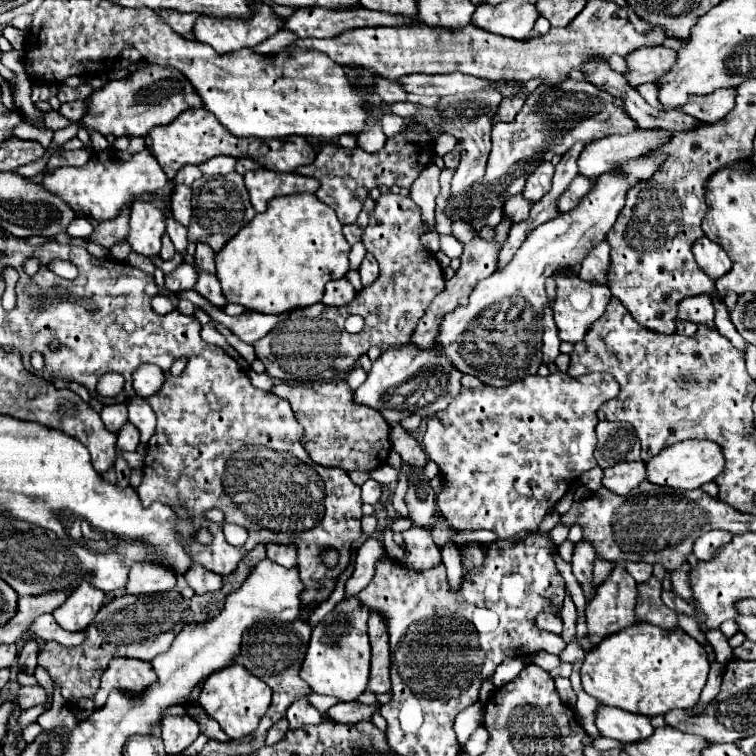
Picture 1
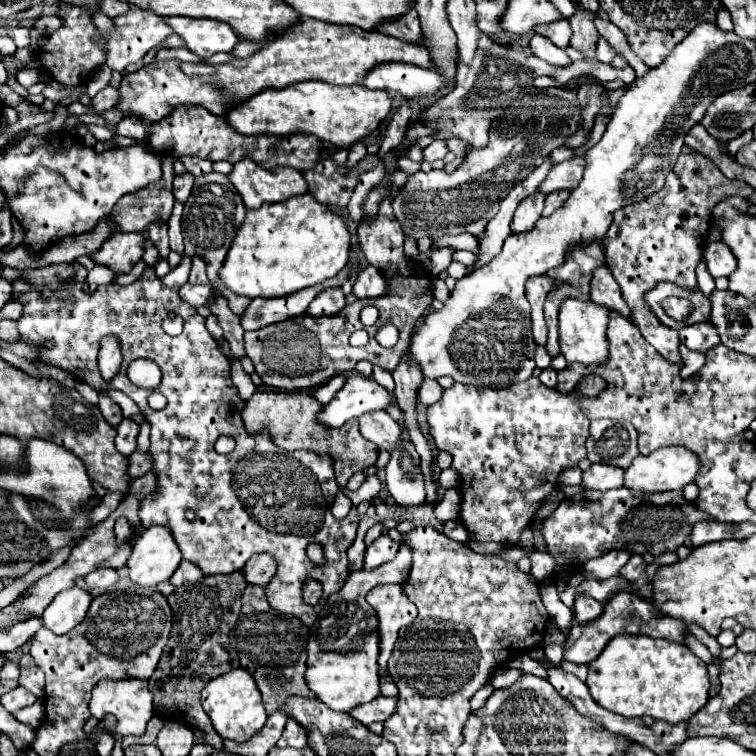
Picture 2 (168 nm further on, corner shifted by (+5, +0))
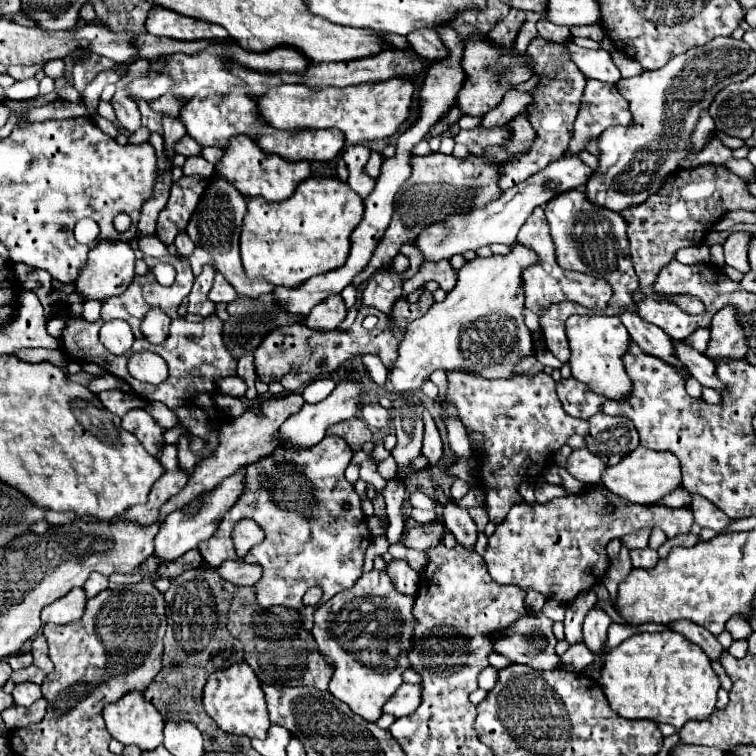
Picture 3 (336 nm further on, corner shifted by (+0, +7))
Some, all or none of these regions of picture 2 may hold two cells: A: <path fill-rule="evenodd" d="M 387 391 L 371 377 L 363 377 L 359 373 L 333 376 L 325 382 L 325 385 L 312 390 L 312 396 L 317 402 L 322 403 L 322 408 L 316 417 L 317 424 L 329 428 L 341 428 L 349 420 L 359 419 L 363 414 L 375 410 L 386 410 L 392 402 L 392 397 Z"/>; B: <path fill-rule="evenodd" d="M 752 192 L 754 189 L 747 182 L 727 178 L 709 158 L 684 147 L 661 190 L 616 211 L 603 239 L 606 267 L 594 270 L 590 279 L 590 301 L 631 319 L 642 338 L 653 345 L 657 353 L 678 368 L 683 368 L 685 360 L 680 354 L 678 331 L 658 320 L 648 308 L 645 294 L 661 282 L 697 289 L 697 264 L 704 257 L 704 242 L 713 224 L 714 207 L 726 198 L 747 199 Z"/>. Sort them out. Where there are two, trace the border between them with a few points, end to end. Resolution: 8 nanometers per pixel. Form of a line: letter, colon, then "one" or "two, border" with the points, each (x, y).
A: two, border (346, 375), (344, 383), (330, 400), (322, 405)
B: two, border (606, 267), (619, 287), (622, 299), (628, 305), (630, 318)

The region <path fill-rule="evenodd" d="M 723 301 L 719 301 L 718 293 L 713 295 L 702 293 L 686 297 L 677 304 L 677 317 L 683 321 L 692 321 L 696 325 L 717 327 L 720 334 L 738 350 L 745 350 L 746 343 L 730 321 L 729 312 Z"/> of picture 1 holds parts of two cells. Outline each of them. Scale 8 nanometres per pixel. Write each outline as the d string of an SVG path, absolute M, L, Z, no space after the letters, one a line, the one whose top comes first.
M702 293L686 297L677 304L677 317L683 321L692 321L696 325L715 327L715 309L710 294Z
M718 293L711 295L715 309L715 327L718 328L720 334L724 335L727 340L730 340L731 344L738 350L745 350L746 343L740 336L738 330L735 329L734 323L730 321L729 312L727 306L723 301L719 301Z

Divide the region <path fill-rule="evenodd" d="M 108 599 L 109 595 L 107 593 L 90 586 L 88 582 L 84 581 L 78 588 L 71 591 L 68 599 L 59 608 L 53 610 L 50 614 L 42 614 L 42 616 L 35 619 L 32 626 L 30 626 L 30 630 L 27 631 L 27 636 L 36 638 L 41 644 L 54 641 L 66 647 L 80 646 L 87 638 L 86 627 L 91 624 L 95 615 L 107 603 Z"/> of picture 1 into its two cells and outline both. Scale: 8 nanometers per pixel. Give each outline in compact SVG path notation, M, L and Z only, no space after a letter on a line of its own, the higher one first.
M84 581L78 588L71 591L64 604L53 610L51 614L64 630L68 632L85 631L108 599L107 593Z
M51 613L42 614L42 616L35 619L32 626L30 626L30 630L27 631L27 636L36 638L41 644L54 641L66 647L80 646L87 638L86 631L68 632L68 630L64 630Z

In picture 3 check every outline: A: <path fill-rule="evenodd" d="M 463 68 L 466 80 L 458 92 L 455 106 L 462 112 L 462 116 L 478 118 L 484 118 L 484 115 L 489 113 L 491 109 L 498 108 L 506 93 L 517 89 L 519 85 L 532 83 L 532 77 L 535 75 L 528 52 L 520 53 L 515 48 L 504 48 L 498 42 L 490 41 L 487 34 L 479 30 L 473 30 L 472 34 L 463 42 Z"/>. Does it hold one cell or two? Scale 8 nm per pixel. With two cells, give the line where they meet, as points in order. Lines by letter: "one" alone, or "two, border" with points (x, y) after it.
A: one

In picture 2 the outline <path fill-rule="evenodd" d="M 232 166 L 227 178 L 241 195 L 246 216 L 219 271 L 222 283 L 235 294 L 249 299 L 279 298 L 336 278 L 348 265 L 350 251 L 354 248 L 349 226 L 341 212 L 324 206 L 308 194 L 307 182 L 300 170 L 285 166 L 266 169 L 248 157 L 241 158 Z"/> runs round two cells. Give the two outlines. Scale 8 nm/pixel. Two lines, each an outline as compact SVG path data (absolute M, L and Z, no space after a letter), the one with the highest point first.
M248 157L241 158L241 161L235 162L232 166L233 169L229 172L227 178L229 178L229 181L232 182L237 192L239 192L239 195L241 195L246 209L257 209L261 207L261 205L264 205L264 203L275 204L285 202L285 200L293 196L308 193L307 182L300 170L285 166L266 169L257 165L256 162L253 162L253 160Z
M311 194L293 196L275 204L264 203L257 209L246 209L244 222L219 271L220 279L229 290L249 299L284 297L336 278L348 265L350 251L354 248L351 240L349 226L341 212L324 206Z

